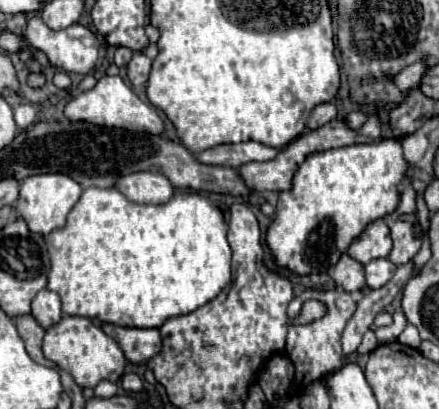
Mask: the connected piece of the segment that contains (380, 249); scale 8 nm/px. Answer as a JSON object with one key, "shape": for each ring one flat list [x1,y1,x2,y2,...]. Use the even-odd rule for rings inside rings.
{"shape":[[376,219,366,227,362,237,358,237,348,247,348,255,366,265,372,259,388,257,390,249,392,249,390,231,388,231,388,227,386,227,386,223,382,219]]}

